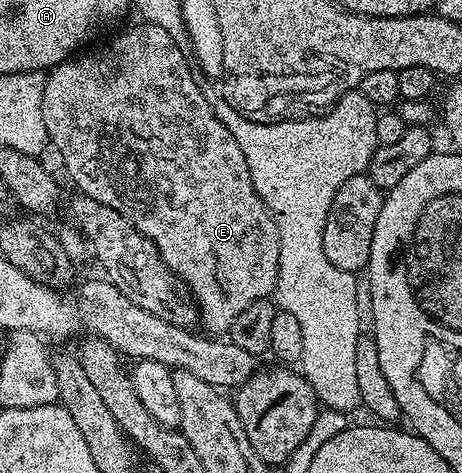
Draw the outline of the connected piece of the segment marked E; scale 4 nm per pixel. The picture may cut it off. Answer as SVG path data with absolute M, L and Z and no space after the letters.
M137 22L134 28L119 33L110 44L103 45L98 52L93 52L90 56L80 56L58 64L45 77L41 110L50 145L54 149L57 147L57 152L65 163L66 174L77 183L78 193L95 198L95 202L103 202L103 206L111 206L111 210L119 210L119 214L123 214L123 218L127 218L127 222L131 222L137 232L142 232L156 246L163 262L177 275L177 279L188 288L189 295L193 297L199 313L200 327L205 327L202 329L209 334L228 333L231 322L235 322L237 315L242 310L247 310L251 302L259 302L274 295L279 274L279 230L251 182L251 170L247 170L247 158L243 158L239 142L235 142L231 130L227 130L227 126L219 122L219 118L213 113L213 107L207 102L207 98L203 98L199 86L195 86L194 69L189 68L191 60L186 49L180 48L175 38L171 38L171 34L163 30L163 26Z

